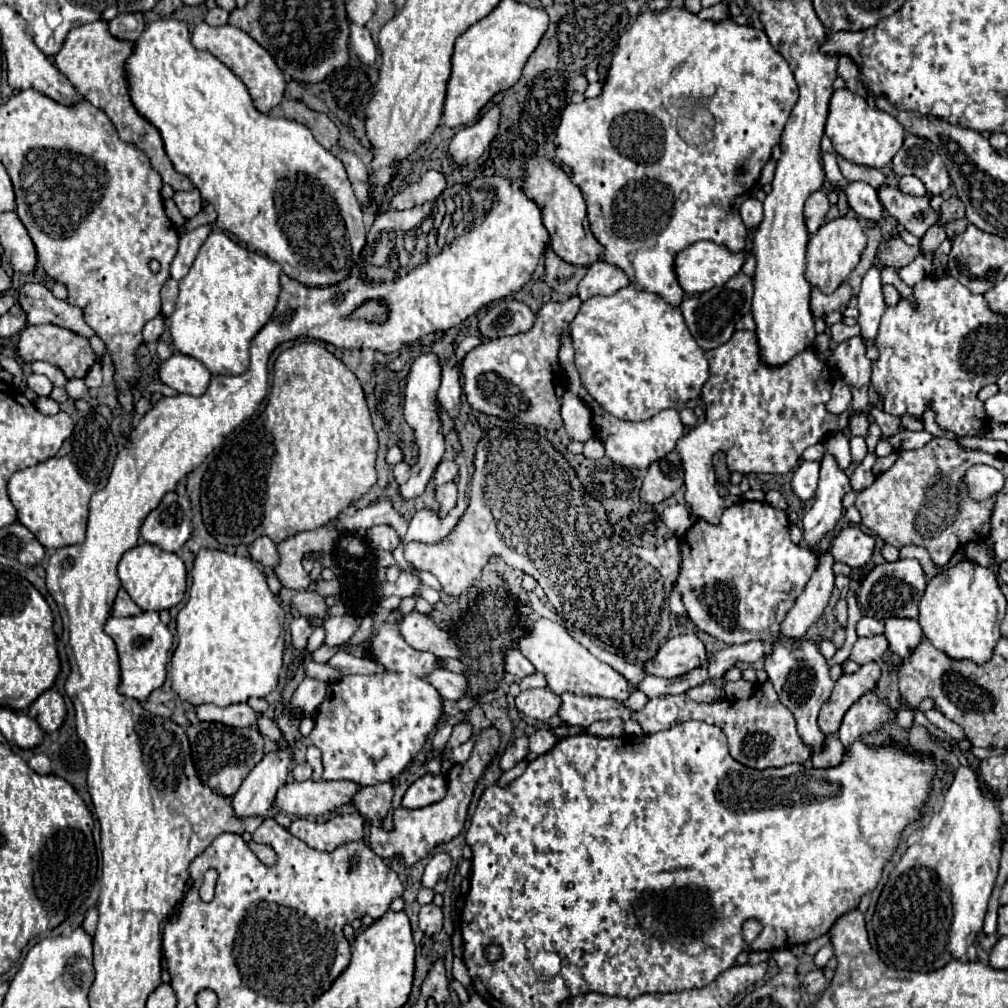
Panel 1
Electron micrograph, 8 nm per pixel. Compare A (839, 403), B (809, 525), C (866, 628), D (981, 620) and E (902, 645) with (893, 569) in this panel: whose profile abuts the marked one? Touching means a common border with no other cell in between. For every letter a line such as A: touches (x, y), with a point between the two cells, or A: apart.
A: apart
B: apart
C: touches (874, 617)
D: touches (921, 598)
E: touches (899, 616)

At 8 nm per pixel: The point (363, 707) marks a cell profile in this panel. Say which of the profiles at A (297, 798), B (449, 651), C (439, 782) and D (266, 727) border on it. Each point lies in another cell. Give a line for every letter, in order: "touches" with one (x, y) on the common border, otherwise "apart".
A: touches (342, 780)
B: touches (410, 645)
C: apart
D: apart

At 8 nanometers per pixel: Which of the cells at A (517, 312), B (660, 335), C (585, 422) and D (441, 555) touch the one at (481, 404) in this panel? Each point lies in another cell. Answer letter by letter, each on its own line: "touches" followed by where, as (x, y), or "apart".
A: touches (514, 334)
B: touches (574, 316)
C: touches (560, 408)
D: touches (530, 426)

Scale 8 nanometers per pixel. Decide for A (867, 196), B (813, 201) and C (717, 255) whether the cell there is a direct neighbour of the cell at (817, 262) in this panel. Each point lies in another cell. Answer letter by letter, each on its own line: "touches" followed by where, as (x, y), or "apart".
A: touches (858, 218)
B: touches (817, 229)
C: apart

